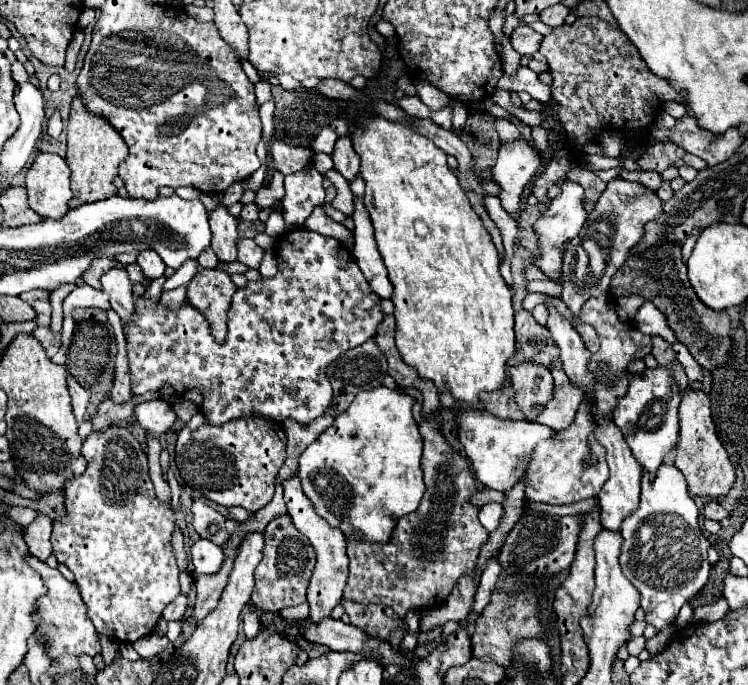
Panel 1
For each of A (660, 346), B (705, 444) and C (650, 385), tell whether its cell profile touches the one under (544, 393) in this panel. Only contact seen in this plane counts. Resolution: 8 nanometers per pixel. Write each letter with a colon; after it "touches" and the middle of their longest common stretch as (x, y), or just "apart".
A: apart
B: apart
C: apart

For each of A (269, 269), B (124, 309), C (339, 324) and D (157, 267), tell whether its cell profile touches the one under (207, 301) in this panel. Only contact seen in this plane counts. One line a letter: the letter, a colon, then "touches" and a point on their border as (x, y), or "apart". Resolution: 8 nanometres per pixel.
A: apart
B: apart
C: touches (208, 322)
D: apart

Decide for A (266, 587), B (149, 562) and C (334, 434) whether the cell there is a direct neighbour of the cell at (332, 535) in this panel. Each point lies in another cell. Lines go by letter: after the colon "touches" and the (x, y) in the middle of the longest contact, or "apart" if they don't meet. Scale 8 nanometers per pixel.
A: touches (312, 549)
B: apart
C: touches (316, 510)

